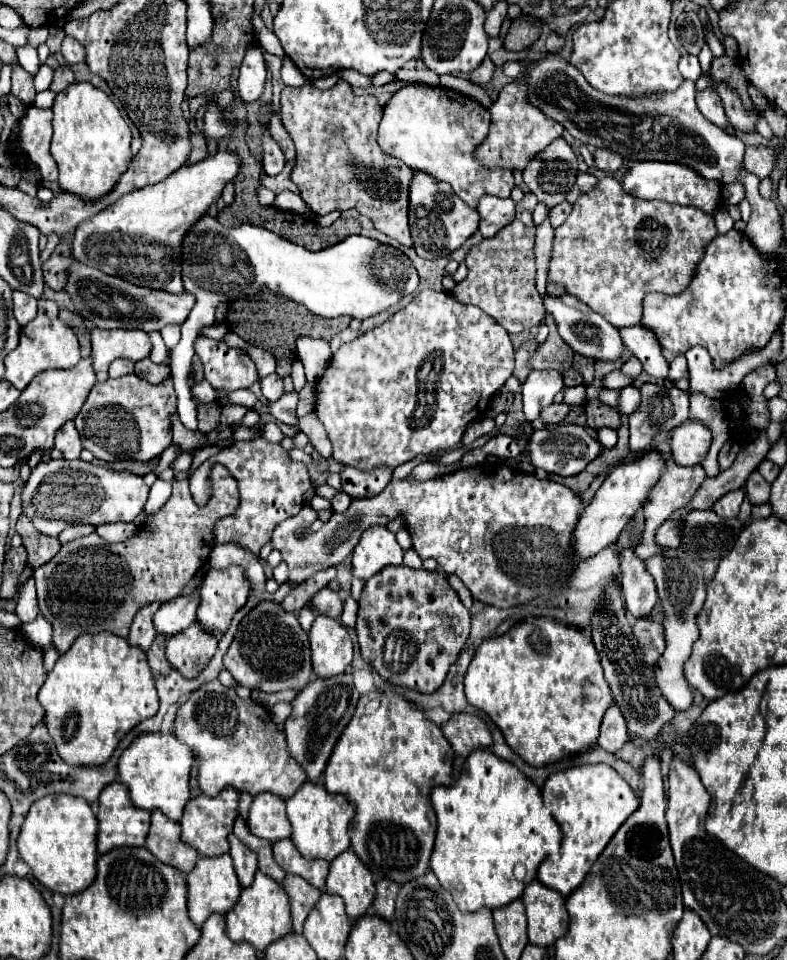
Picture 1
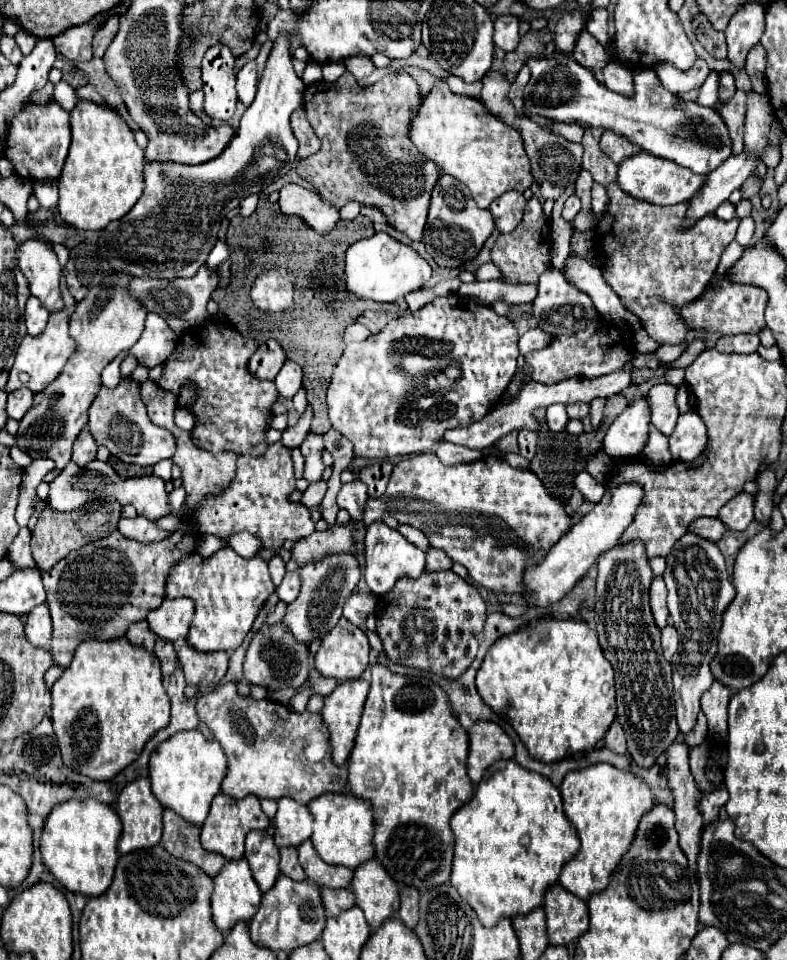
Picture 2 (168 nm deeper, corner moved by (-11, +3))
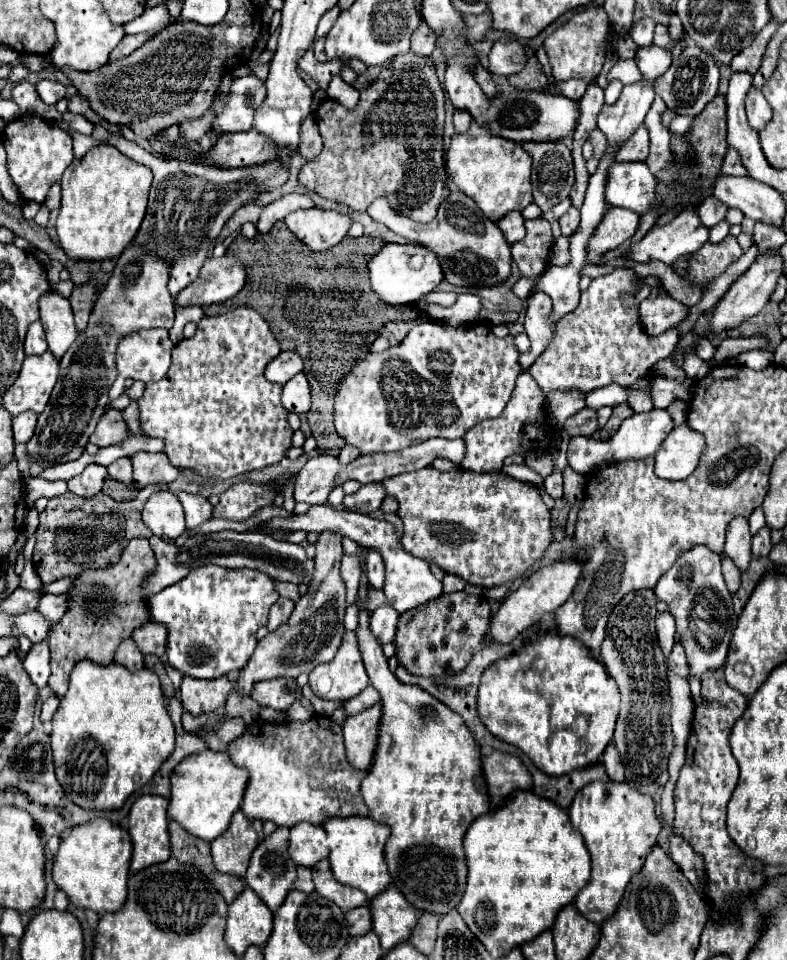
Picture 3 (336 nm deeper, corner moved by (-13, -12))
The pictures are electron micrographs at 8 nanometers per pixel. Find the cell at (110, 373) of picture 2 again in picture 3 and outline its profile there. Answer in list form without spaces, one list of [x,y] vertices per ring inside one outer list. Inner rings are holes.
[[[150,328],[148,332],[136,332],[136,336],[128,336],[120,342],[120,348],[116,352],[116,364],[118,364],[118,378],[110,388],[110,400],[116,400],[124,392],[124,380],[140,380],[140,382],[158,382],[162,376],[166,376],[170,368],[170,354],[172,354],[174,342],[168,336],[168,330],[164,328]]]

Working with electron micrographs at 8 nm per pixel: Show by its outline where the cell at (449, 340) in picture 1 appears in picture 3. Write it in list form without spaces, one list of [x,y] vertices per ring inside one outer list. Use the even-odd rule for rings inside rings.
[[[426,320],[414,326],[406,338],[384,350],[382,354],[366,354],[340,382],[334,394],[334,426],[346,444],[356,446],[360,454],[400,452],[428,438],[464,438],[464,434],[482,420],[496,418],[510,400],[514,382],[522,372],[518,362],[520,352],[514,346],[514,336],[494,336],[482,324],[450,326],[436,320]]]

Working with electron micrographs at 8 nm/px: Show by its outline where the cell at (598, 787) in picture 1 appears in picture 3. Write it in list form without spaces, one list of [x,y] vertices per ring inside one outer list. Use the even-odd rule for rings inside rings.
[[[600,780],[578,790],[568,816],[572,826],[582,834],[592,858],[590,882],[578,892],[574,906],[582,916],[600,924],[616,910],[632,874],[642,868],[646,852],[650,852],[650,848],[656,844],[662,824],[656,818],[652,796],[640,794],[628,784]]]

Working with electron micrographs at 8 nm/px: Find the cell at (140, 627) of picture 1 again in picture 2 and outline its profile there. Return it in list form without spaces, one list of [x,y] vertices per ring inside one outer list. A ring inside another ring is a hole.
[[[140,621],[140,623],[130,625],[130,629],[126,631],[126,639],[132,645],[136,645],[136,647],[144,647],[146,651],[152,651],[154,649],[154,641],[156,641],[156,635],[148,629],[148,623],[146,621]]]

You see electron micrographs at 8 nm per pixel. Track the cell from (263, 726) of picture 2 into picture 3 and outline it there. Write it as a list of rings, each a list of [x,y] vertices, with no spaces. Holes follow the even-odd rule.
[[[326,716],[290,724],[258,720],[228,744],[228,756],[250,774],[240,808],[248,818],[272,820],[276,826],[290,828],[298,822],[322,824],[332,816],[368,816],[358,794],[366,772],[346,764],[340,724]]]

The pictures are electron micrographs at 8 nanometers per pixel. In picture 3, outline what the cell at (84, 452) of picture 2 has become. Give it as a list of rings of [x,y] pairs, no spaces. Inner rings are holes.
[[[92,462],[84,468],[82,474],[68,480],[68,490],[78,494],[78,496],[94,496],[102,490],[102,484],[104,484],[106,476],[108,476],[106,466],[100,466],[100,464]]]

